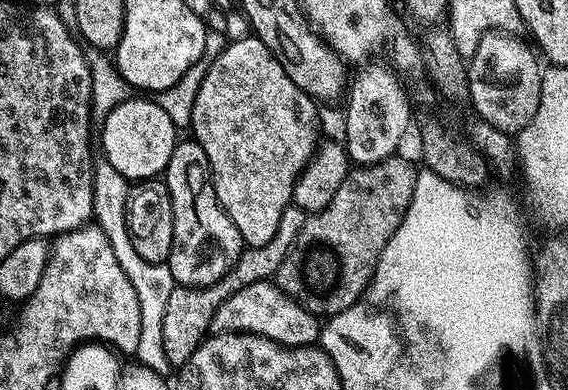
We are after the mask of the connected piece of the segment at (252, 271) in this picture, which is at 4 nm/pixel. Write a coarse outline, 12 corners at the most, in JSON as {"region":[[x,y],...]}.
{"region":[[289,205],[264,246],[244,249],[212,286],[176,285],[162,335],[171,368],[208,337],[221,304],[270,279],[308,215]]}

